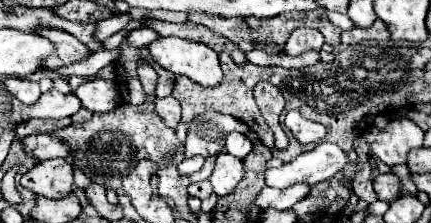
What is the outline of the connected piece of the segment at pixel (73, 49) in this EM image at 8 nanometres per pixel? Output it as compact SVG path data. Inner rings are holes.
M41 25L37 29L37 33L41 33L45 39L51 39L55 43L55 55L49 55L43 61L43 65L47 69L57 69L57 67L63 67L63 65L71 65L71 63L81 61L81 59L85 59L89 55L87 47L67 31Z

